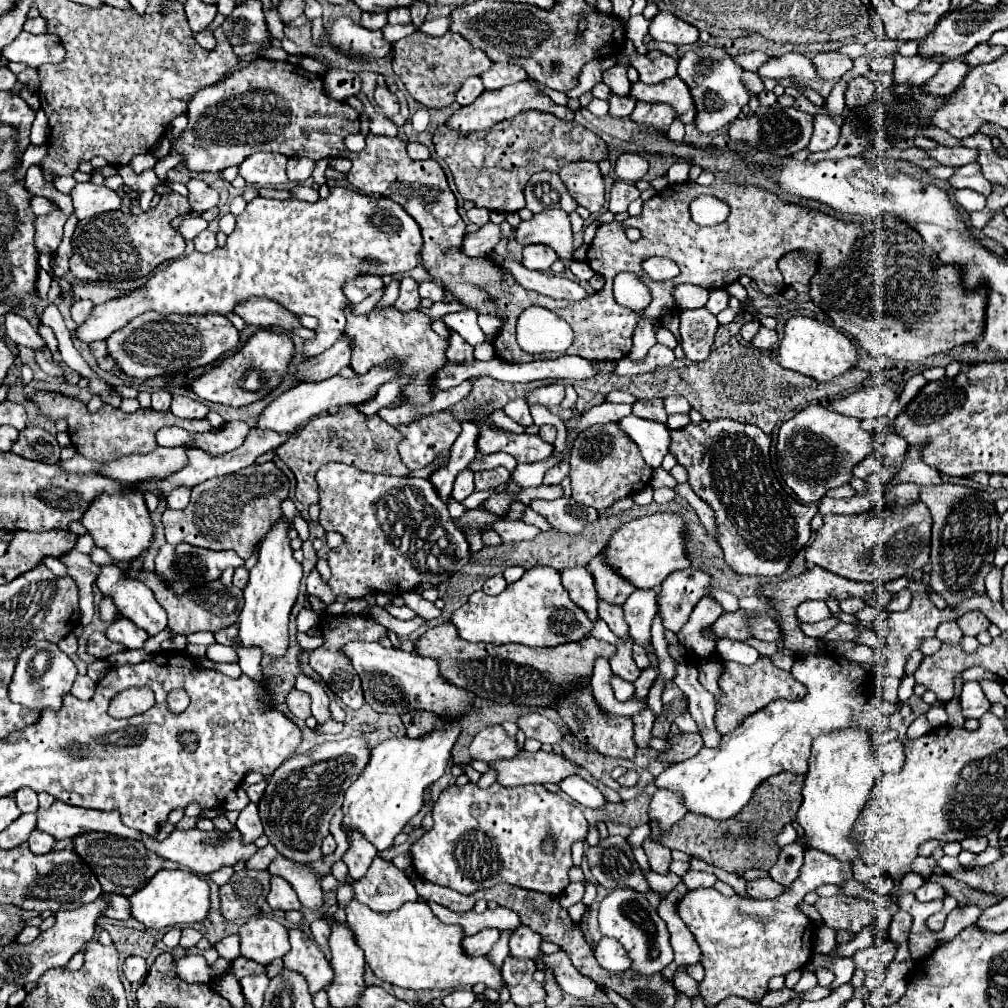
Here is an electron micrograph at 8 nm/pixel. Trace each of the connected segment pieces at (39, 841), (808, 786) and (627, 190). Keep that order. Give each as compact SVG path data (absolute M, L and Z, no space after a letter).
M35 830L28 840L29 848L33 850L33 854L47 854L47 852L51 852L53 842L55 842L53 838L49 838L47 834L41 834L39 830Z
M837 728L817 736L811 744L809 770L803 784L803 804L797 812L797 822L805 830L807 846L833 854L843 862L859 858L857 846L849 842L849 830L859 810L865 806L879 776L881 770L873 756L867 730Z
M615 180L611 192L609 192L609 212L613 214L619 214L619 212L625 212L627 206L639 198L639 190L629 184L629 182L623 182L623 180Z

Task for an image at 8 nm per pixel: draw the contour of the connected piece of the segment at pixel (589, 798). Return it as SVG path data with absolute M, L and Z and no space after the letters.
M567 776L557 786L585 808L601 808L605 804L603 794L593 784L589 784L587 780L583 780L579 776Z

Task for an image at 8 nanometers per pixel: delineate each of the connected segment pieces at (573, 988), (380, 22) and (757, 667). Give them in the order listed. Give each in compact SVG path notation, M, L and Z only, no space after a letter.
M563 950L549 954L549 956L539 954L537 958L545 964L545 970L553 972L553 976L555 976L555 980L563 992L567 992L575 998L591 998L595 994L597 988L593 988L589 978L579 974L579 970L571 964L569 956Z
M363 12L363 16L361 16L361 26L363 26L363 28L381 30L385 24L387 24L387 12L379 12L379 14Z
M761 656L753 666L727 662L725 672L719 678L719 688L723 692L717 702L717 712L715 712L715 726L717 726L719 734L733 732L751 712L765 708L769 702L773 702L777 698L801 700L805 696L805 686L801 686L801 682L797 682L791 676L791 672L775 668L767 656Z

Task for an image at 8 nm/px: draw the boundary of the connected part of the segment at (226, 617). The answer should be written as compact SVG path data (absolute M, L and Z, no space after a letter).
M141 570L137 574L139 582L143 582L147 588L153 590L153 596L155 600L163 606L163 610L167 612L167 618L169 618L169 630L173 634L193 634L193 632L217 632L225 626L231 626L237 622L237 614L241 612L241 606L243 606L243 590L235 588L233 584L231 586L223 586L221 580L215 580L215 582L209 582L203 590L199 592L191 592L191 594L183 594L179 596L173 588L165 586L163 580L155 574L155 572L145 572Z

